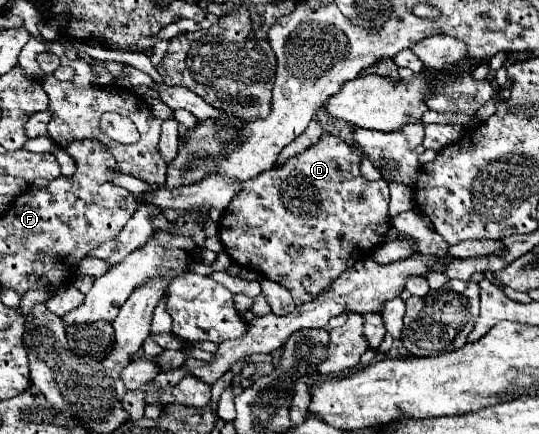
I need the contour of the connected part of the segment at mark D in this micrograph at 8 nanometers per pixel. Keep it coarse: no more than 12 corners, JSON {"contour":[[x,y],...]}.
{"contour":[[320,142],[242,184],[226,254],[300,306],[390,228],[362,152]]}

